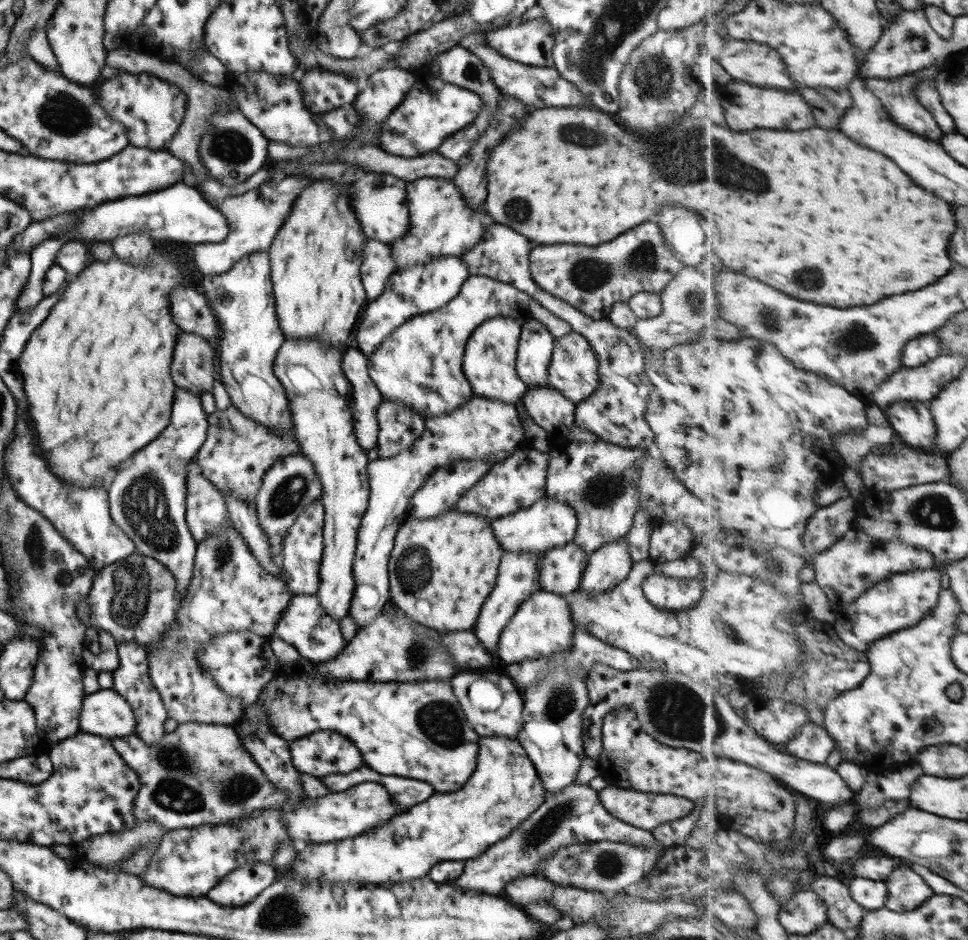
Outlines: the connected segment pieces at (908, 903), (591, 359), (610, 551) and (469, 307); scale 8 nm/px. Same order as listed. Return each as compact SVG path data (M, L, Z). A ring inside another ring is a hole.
M898 868L890 878L887 907L894 911L914 911L923 906L937 891L914 868Z
M570 331L570 333L555 340L554 352L548 366L548 378L551 387L560 391L562 396L568 398L577 405L590 397L598 388L598 356L594 353L593 346L582 334Z
M624 538L602 545L588 556L580 591L596 594L614 588L629 575L633 564Z
M470 275L462 285L460 292L448 304L433 313L412 317L409 321L394 329L382 341L374 353L367 356L368 372L378 391L388 401L398 401L412 407L423 419L450 414L460 405L474 397L470 381L462 371L462 358L470 336L485 320L503 316L510 317L521 325L531 318L529 308L531 296L518 290L510 283L500 282L487 275Z

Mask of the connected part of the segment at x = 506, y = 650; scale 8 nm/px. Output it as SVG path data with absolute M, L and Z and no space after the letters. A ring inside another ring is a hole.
M550 591L531 594L510 619L498 639L497 657L503 664L541 658L572 646L574 623L571 619L569 598Z

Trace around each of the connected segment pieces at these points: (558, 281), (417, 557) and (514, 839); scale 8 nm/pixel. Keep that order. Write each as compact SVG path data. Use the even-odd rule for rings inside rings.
M644 222L612 242L596 246L536 246L530 251L530 275L544 291L573 306L586 316L609 320L612 306L628 302L638 292L660 292L677 272L686 268L676 258L660 228Z
M446 512L427 519L405 519L394 538L394 550L388 562L389 594L400 611L421 625L441 632L473 629L486 597L494 589L499 565L505 554L486 517L470 512Z
M574 782L566 786L566 788L558 790L556 793L548 793L546 800L540 805L540 808L535 810L524 822L520 823L518 828L514 829L510 835L498 841L494 846L490 846L490 850L486 850L482 856L466 862L464 874L454 879L454 885L470 888L470 890L484 890L488 894L498 894L498 890L502 890L508 882L512 882L512 880L516 880L520 876L538 876L537 873L542 868L542 864L546 860L550 860L556 854L556 850L574 844L602 841L619 842L637 847L650 847L652 849L658 839L655 833L649 830L642 830L642 828L632 826L630 823L622 822L612 816L602 806L598 798L598 791L589 787L589 785Z

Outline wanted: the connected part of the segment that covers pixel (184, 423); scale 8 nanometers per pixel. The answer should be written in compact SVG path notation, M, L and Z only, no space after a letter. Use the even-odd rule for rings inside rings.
M177 387L172 402L169 426L154 440L150 446L142 448L128 470L116 474L114 482L108 486L108 502L110 516L116 525L134 542L135 550L141 555L154 558L176 578L178 601L186 596L193 576L193 567L197 542L194 540L186 522L186 464L198 453L204 444L209 430L208 413L204 411L200 401L200 393Z

